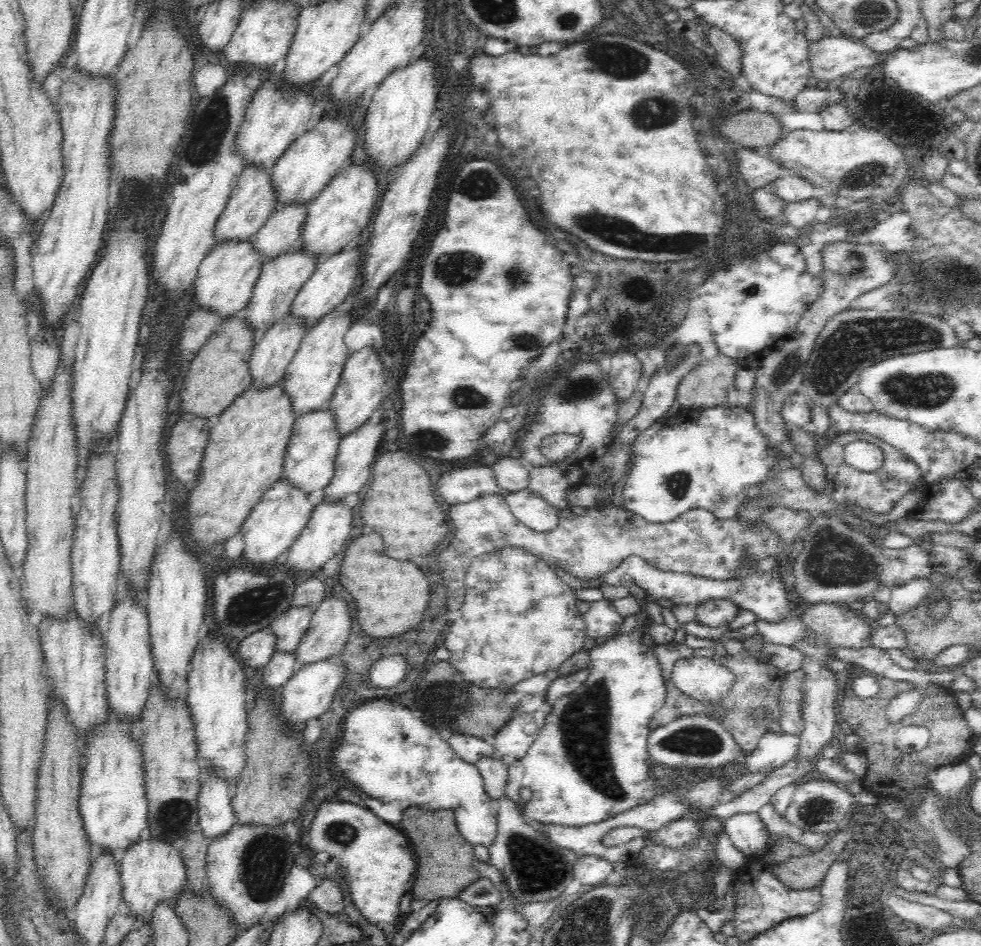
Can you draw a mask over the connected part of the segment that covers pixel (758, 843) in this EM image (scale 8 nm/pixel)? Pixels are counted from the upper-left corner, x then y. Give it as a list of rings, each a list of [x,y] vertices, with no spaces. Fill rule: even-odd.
[[[737,812],[724,823],[732,844],[747,857],[758,856],[769,848],[770,833],[758,812]]]

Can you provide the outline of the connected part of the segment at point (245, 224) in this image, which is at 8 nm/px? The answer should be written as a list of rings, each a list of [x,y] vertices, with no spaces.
[[[246,168],[238,177],[230,198],[222,209],[221,216],[218,216],[214,225],[214,244],[224,242],[248,242],[264,226],[264,223],[271,218],[275,212],[275,200],[273,186],[270,182],[270,171],[259,168]]]

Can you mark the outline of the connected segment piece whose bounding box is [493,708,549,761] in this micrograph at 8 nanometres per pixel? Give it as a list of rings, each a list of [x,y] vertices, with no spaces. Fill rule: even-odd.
[[[547,708],[534,714],[514,714],[493,736],[493,754],[510,761],[520,760],[538,738],[545,723]]]

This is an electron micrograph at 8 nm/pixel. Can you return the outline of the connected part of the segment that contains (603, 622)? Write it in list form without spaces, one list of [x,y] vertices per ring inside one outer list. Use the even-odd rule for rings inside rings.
[[[603,598],[590,603],[590,608],[583,614],[586,636],[606,638],[620,630],[624,618],[608,605],[609,601]]]

